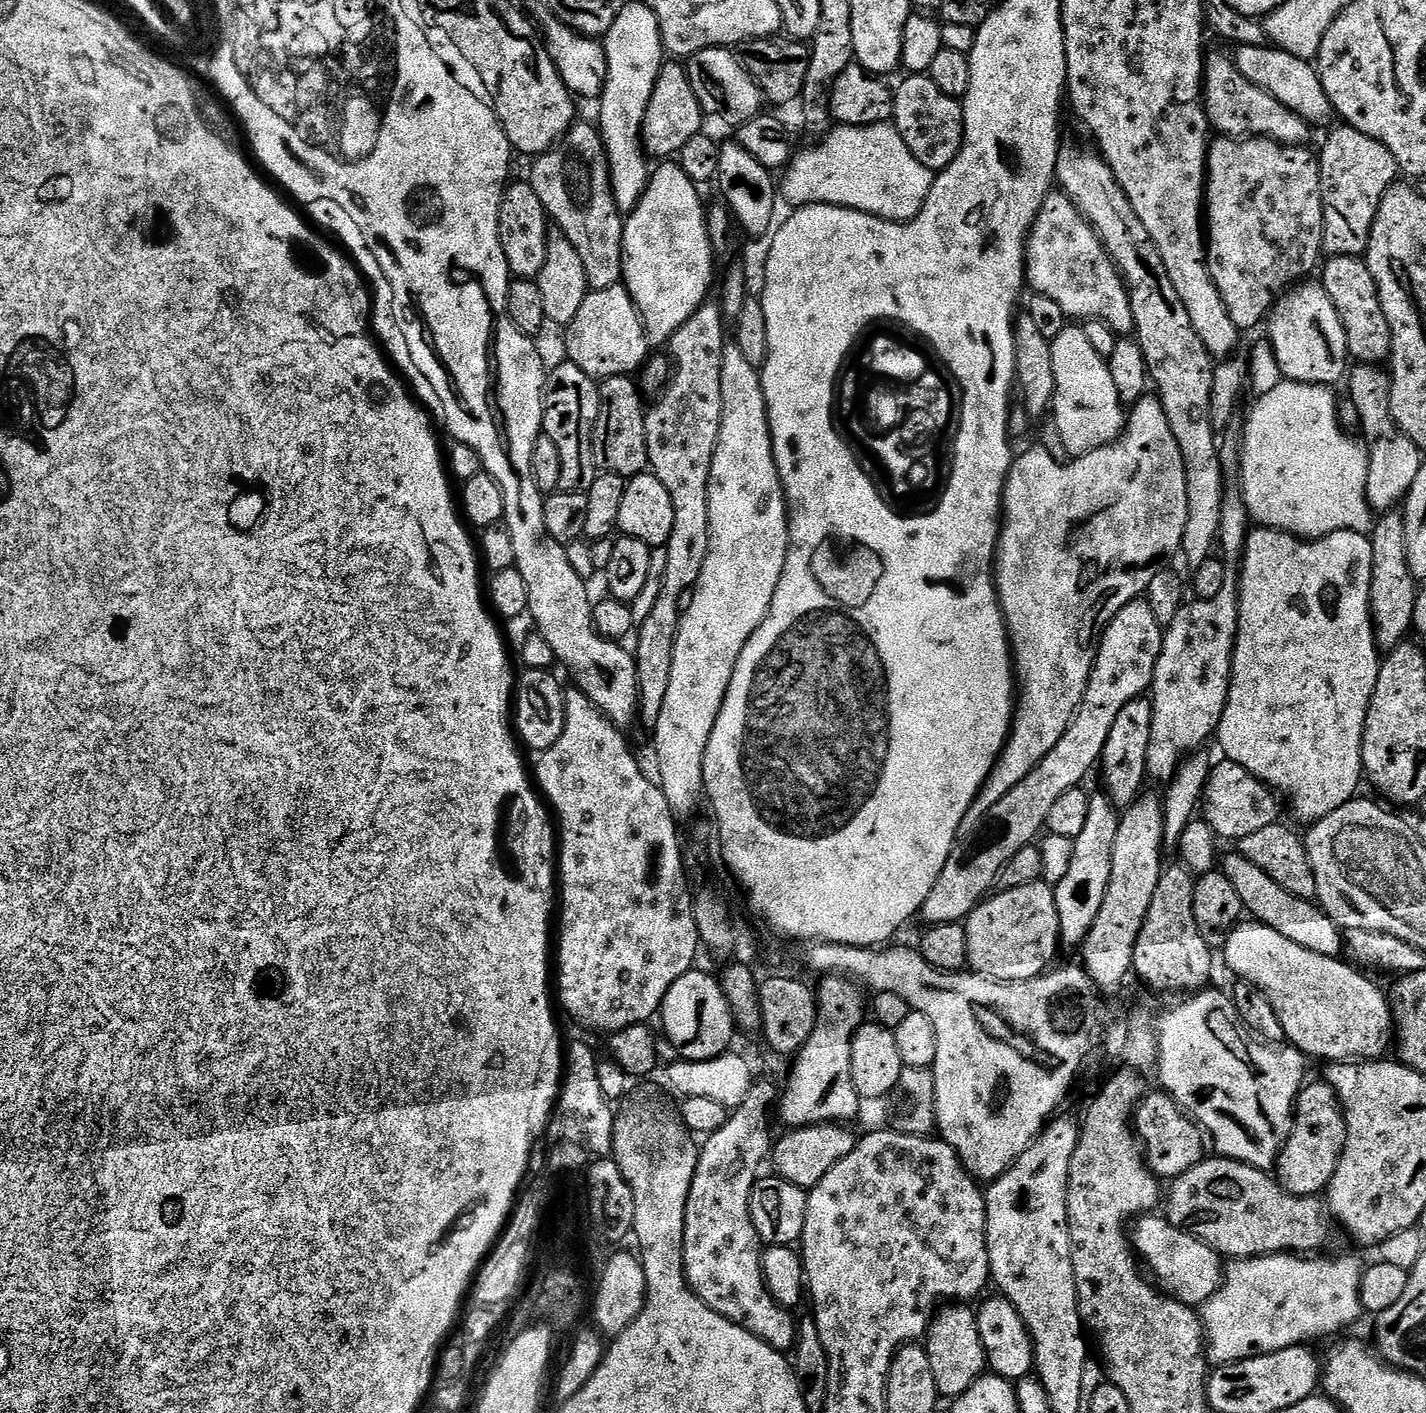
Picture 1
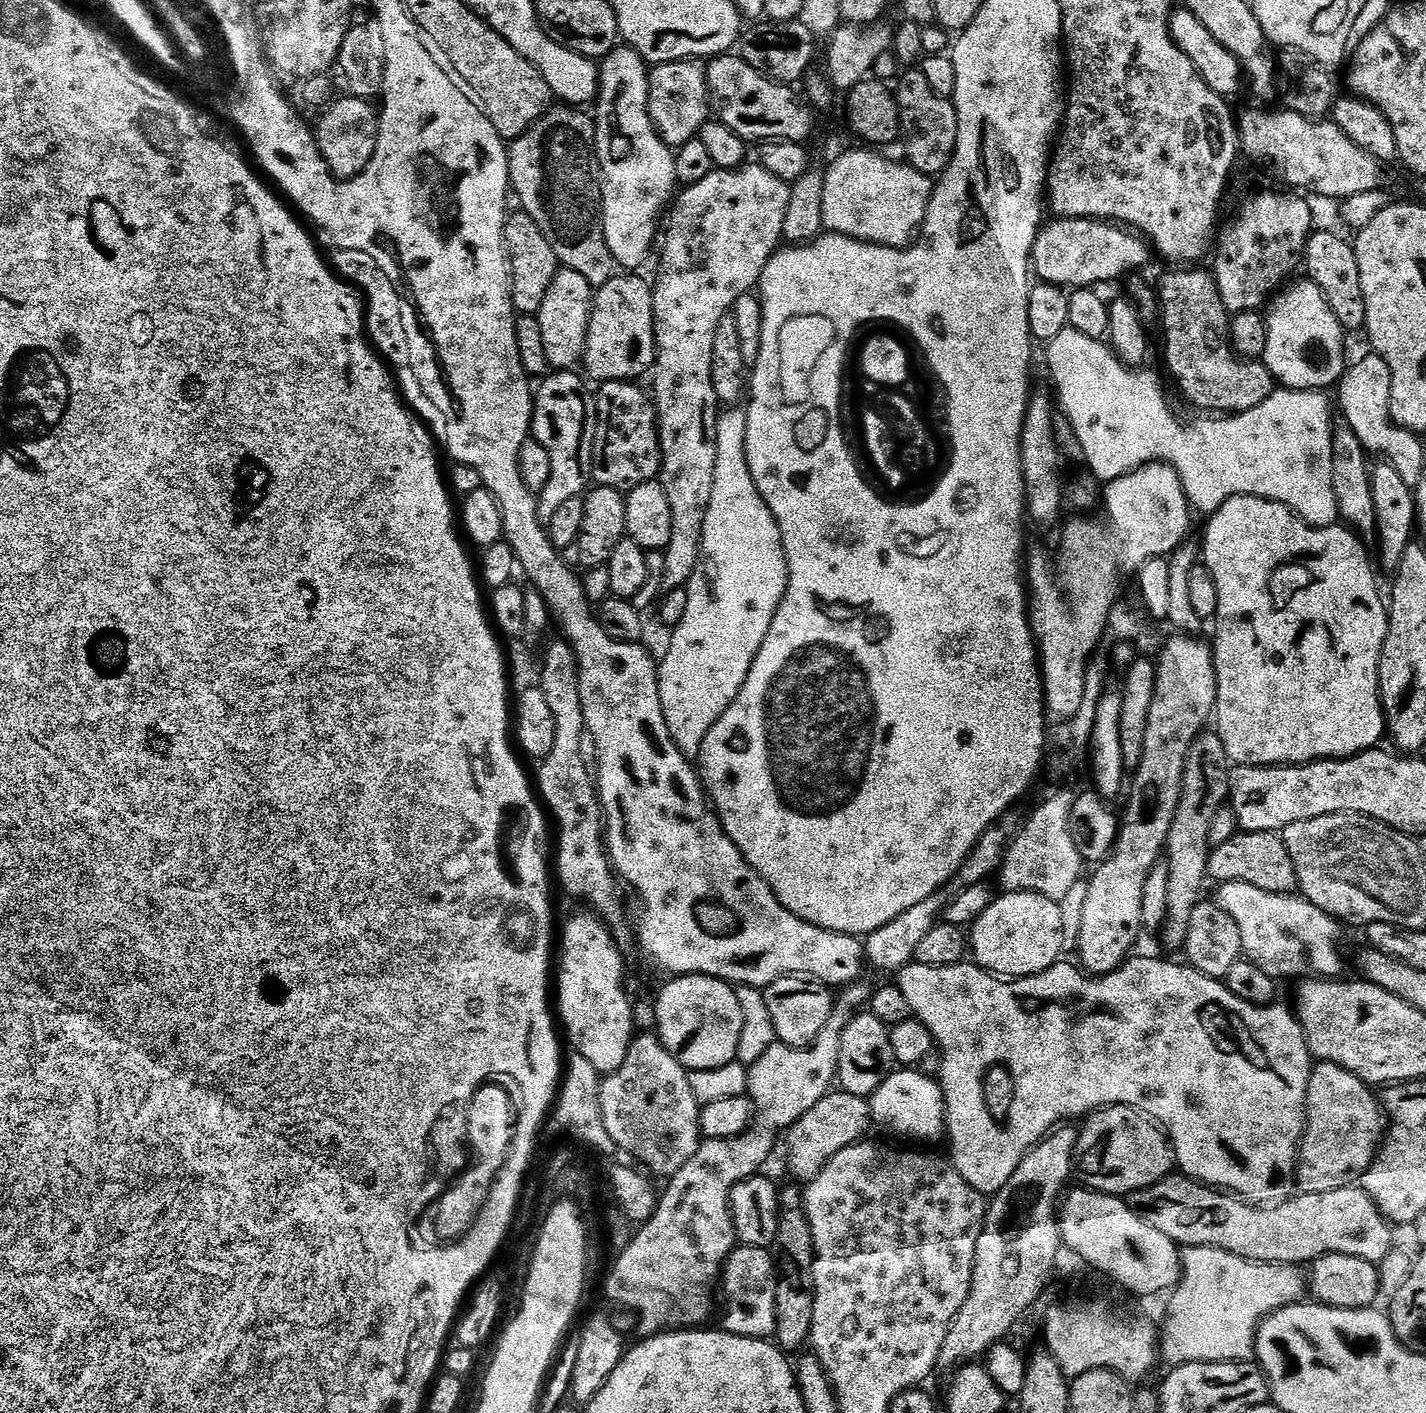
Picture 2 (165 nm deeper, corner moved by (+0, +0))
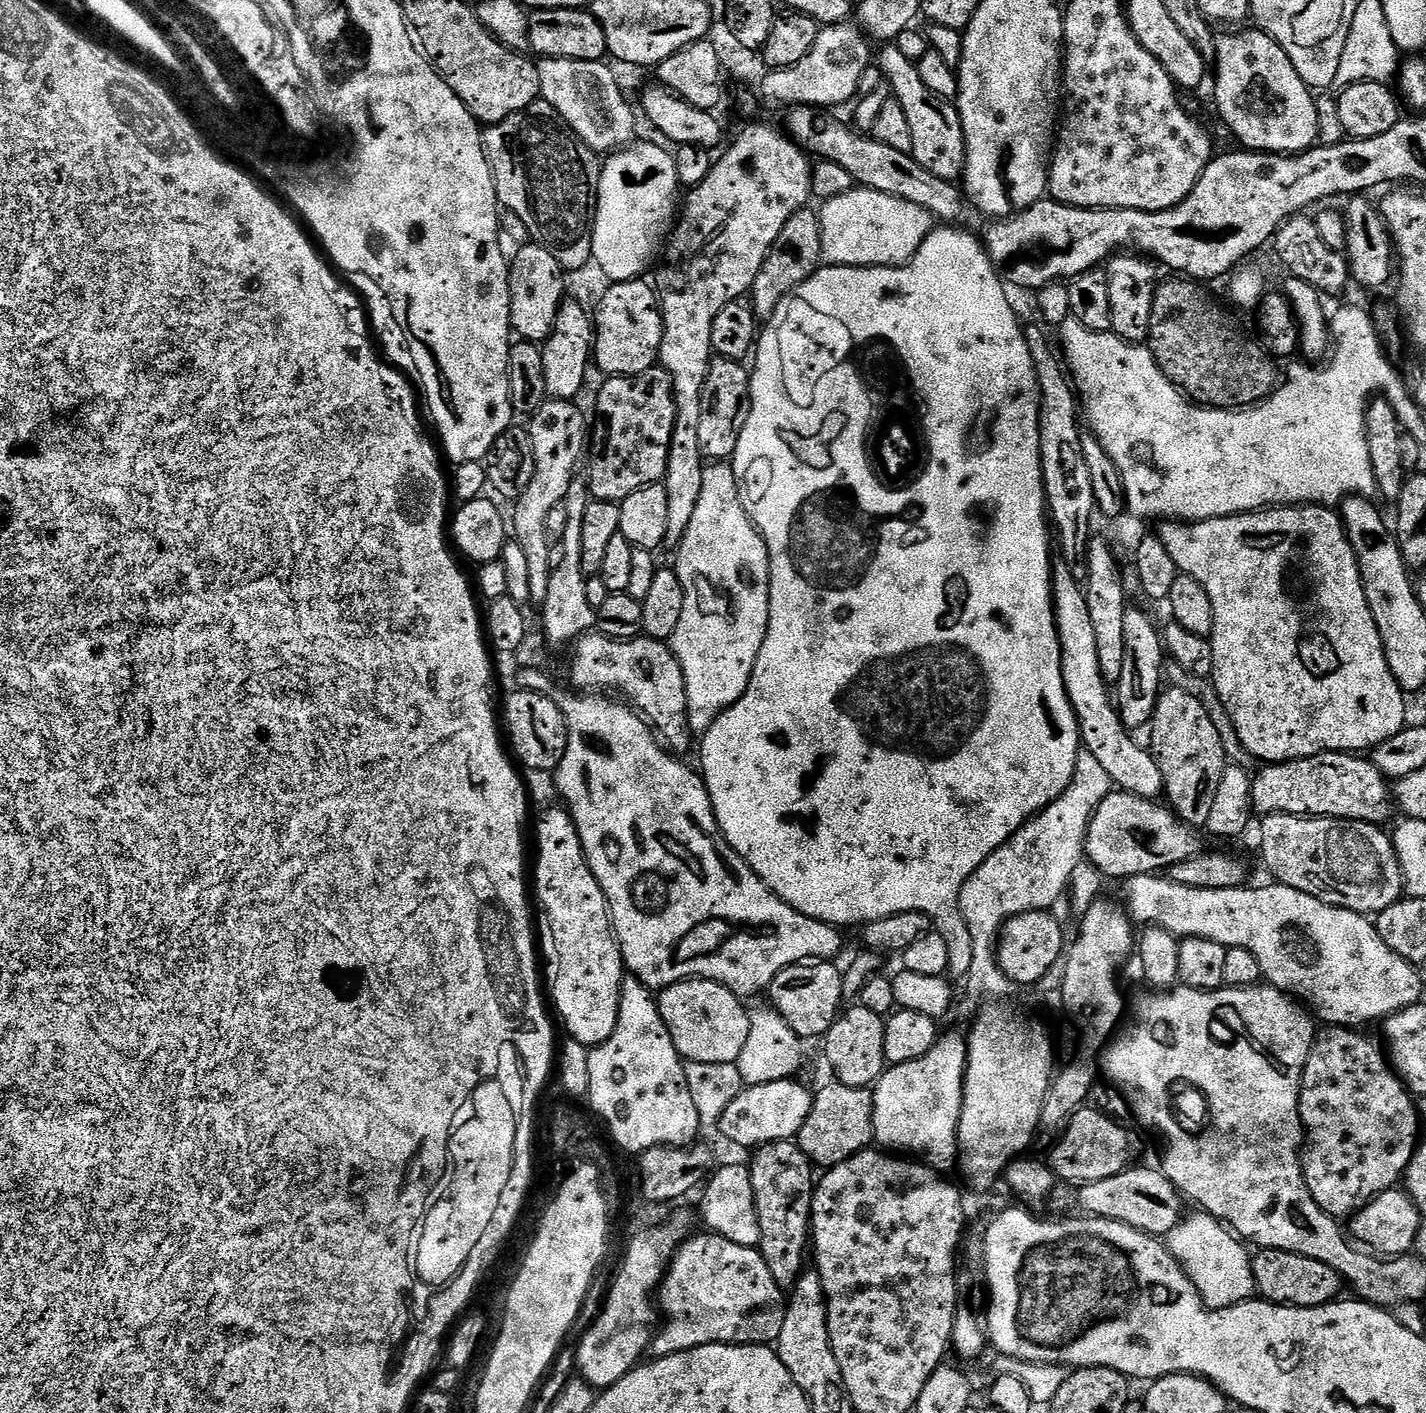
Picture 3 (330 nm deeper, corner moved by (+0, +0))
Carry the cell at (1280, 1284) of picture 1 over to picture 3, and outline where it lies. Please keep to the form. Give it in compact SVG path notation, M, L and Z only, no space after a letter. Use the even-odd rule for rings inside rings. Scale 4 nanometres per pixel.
M1203 1210L1197 1211L1195 1214L1197 1216L1189 1215L1181 1220L1180 1225L1174 1230L1170 1230L1170 1234L1166 1237L1168 1253L1180 1264L1184 1273L1190 1278L1190 1282L1194 1282L1198 1294L1204 1299L1205 1306L1210 1310L1229 1308L1244 1300L1253 1299L1252 1256L1250 1252L1247 1252L1249 1249L1221 1221L1216 1220Z

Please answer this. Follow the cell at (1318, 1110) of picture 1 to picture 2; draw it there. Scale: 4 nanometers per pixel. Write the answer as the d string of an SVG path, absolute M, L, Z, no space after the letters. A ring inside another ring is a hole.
M1317 1063L1310 1074L1308 1093L1304 1099L1304 1135L1296 1165L1295 1187L1301 1193L1326 1194L1326 1190L1347 1188L1359 1181L1372 1165L1386 1135L1386 1117L1379 1099L1372 1097L1373 1089L1360 1077L1337 1064Z

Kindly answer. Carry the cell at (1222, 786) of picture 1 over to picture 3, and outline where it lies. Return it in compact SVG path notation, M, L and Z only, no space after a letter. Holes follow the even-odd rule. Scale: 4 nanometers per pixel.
M1323 752L1307 756L1304 760L1284 760L1280 764L1261 767L1252 776L1252 810L1261 817L1307 816L1326 820L1357 820L1363 824L1384 826L1394 813L1394 792L1388 777L1380 773L1371 759L1351 752Z

